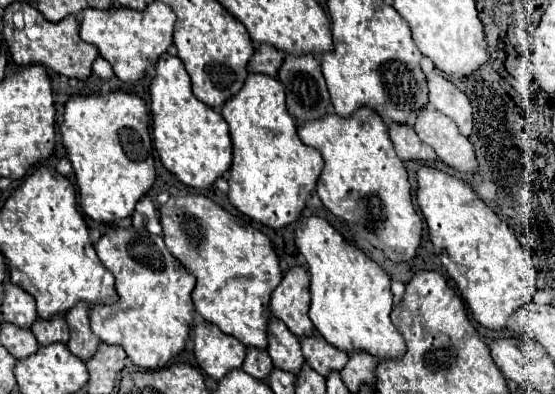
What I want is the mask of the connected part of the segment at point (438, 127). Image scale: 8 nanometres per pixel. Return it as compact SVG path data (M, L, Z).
M428 105L416 111L414 131L450 167L460 171L476 171L478 163L468 137L464 137L454 125L454 121L438 109Z

